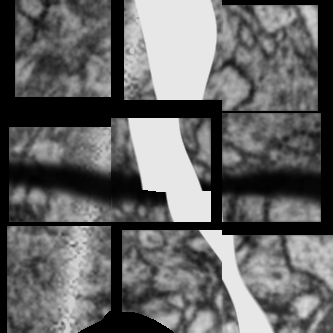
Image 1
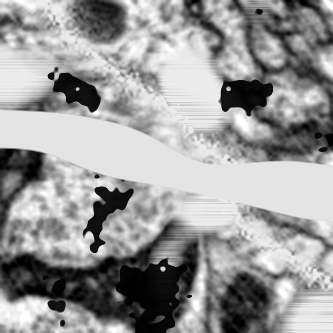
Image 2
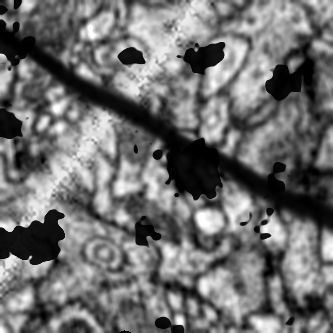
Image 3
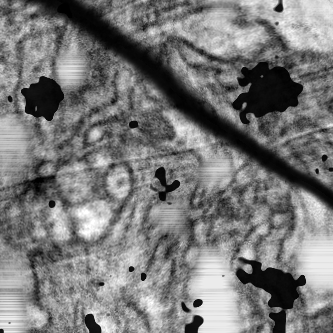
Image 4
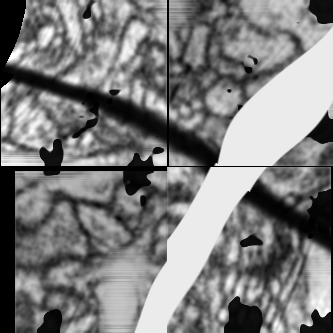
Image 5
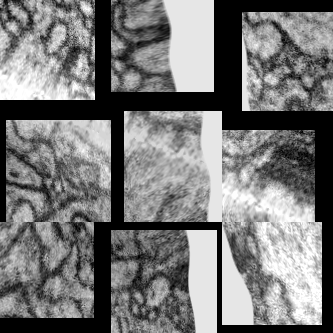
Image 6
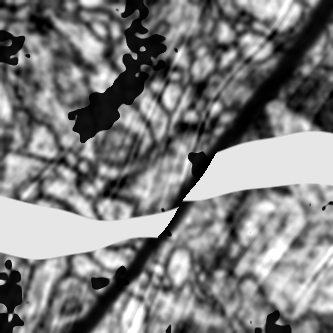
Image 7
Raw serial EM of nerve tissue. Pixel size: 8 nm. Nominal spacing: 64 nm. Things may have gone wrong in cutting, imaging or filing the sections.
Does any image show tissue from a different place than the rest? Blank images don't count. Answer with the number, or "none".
2

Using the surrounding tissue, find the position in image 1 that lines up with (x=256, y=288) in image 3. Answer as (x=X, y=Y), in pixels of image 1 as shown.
(x=214, y=284)

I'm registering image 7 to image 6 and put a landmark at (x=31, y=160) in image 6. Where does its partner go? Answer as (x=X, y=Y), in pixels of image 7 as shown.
(x=66, y=133)

